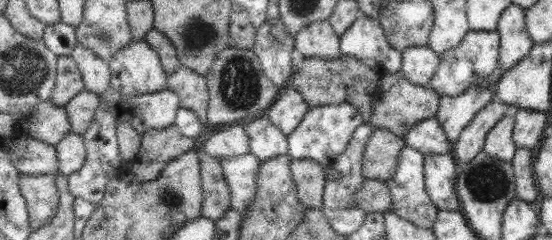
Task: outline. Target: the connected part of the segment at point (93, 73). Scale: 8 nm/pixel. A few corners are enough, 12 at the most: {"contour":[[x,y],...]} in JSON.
{"contour":[[77,41],[84,89],[102,95],[110,86],[109,64]]}

